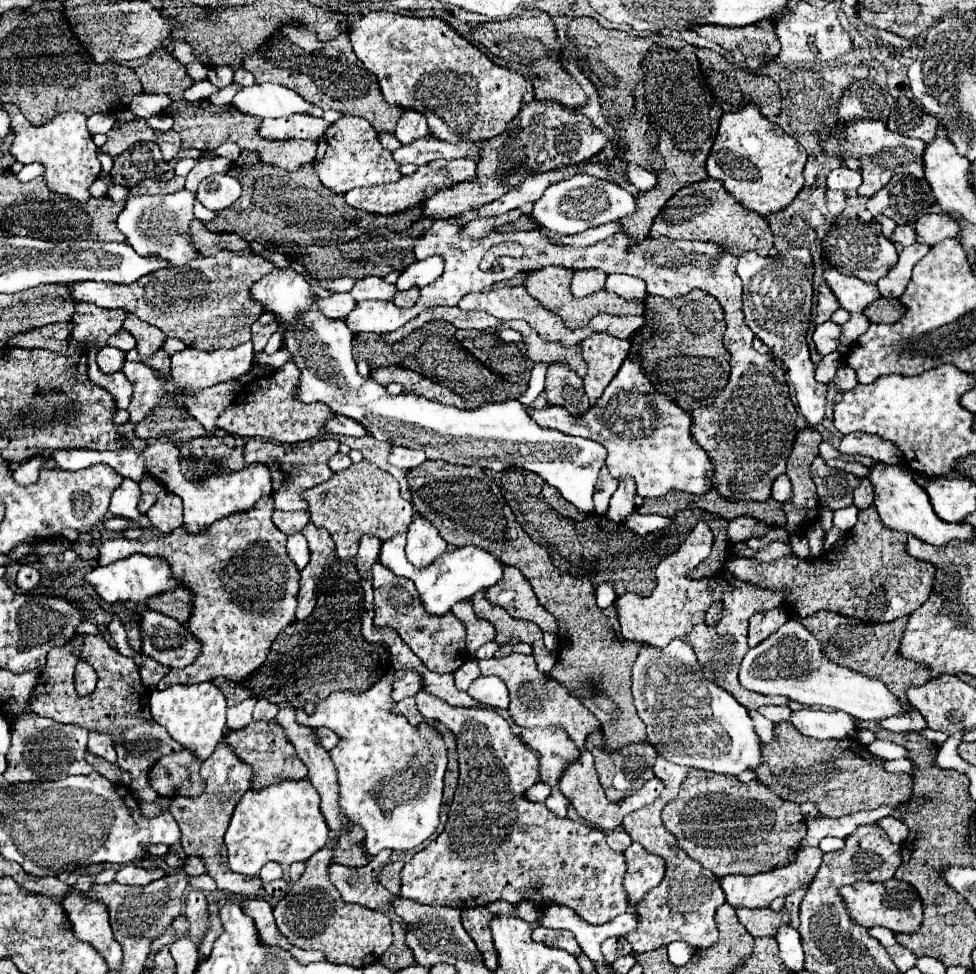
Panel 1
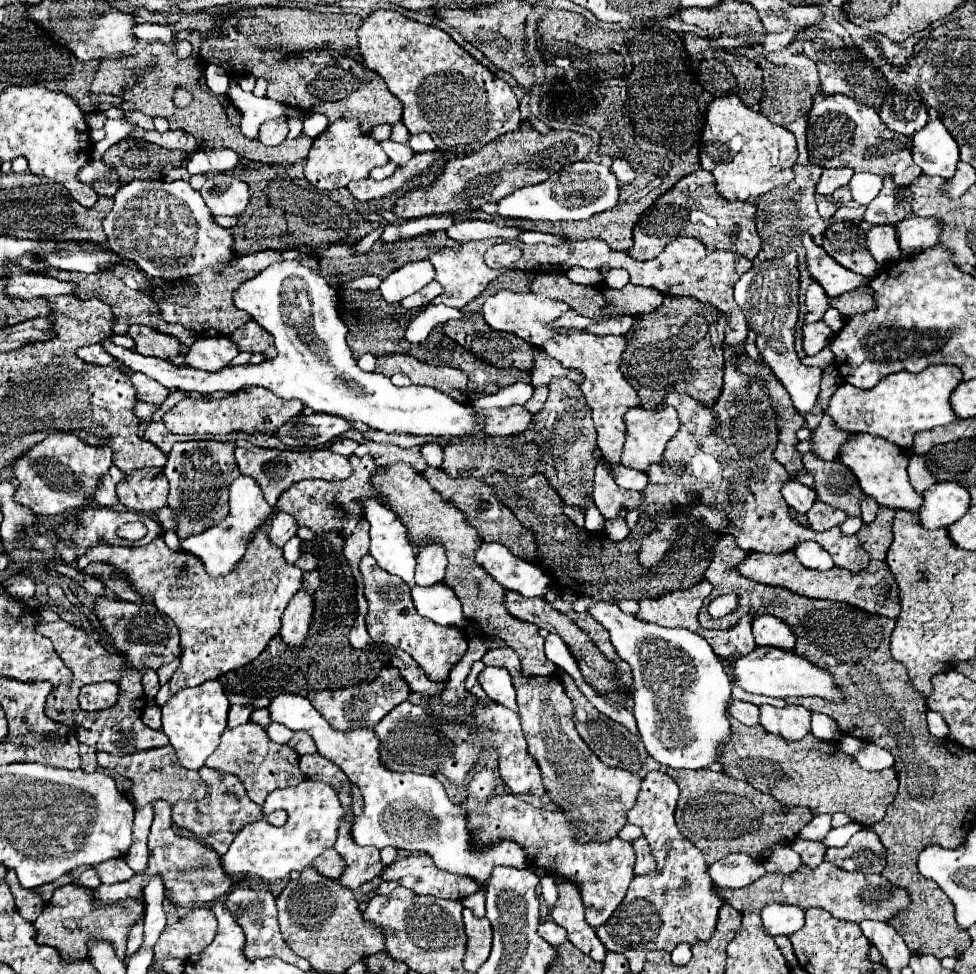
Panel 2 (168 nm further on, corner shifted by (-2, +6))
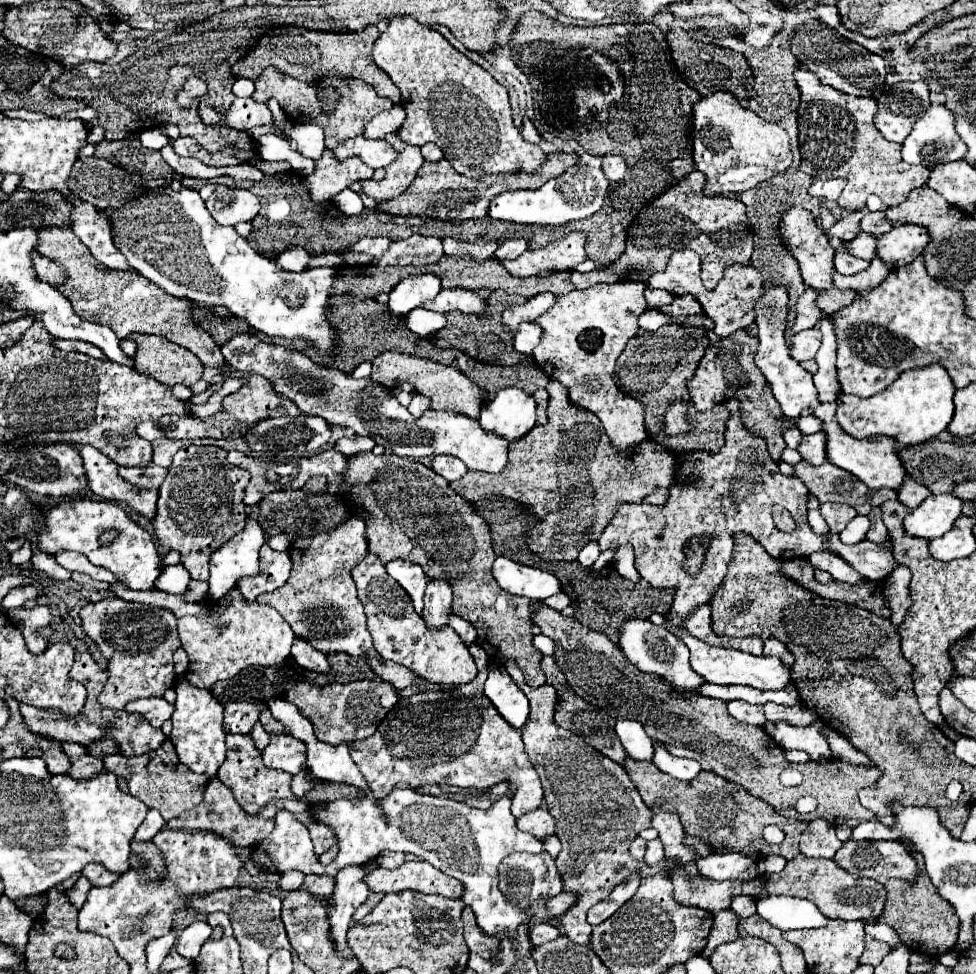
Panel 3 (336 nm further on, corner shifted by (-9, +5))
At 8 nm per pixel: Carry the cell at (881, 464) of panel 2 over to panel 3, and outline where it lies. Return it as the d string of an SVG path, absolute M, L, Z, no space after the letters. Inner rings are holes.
M826 402L826 404L816 406L814 416L818 416L824 422L822 430L828 434L828 444L826 444L828 462L852 472L866 486L870 486L870 490L890 488L898 492L902 488L904 478L906 478L906 468L902 466L902 460L898 458L898 450L900 450L898 442L886 436L874 436L874 438L864 438L864 440L856 440L848 436L836 422L836 402Z

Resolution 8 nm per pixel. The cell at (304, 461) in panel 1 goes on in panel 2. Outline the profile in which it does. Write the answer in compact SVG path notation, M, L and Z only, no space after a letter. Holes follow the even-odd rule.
M235 441L235 459L241 475L253 477L263 491L265 501L275 507L279 495L289 489L293 483L303 479L325 479L325 481L343 481L353 469L347 457L333 453L331 449L315 449L315 451L279 451L279 449L261 449L251 445L249 441Z

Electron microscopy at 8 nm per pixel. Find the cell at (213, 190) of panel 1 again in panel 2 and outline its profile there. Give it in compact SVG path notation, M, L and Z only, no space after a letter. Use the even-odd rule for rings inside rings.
M217 173L207 177L201 189L201 197L205 199L213 215L237 217L245 211L249 203L249 189L247 183L235 179L233 175Z

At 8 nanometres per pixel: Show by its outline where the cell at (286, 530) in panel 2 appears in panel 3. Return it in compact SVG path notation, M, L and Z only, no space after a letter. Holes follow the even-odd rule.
M276 534L276 536L270 536L270 538L268 538L268 544L270 544L270 548L272 548L272 550L278 550L278 552L282 552L282 550L288 550L288 548L290 548L288 534Z

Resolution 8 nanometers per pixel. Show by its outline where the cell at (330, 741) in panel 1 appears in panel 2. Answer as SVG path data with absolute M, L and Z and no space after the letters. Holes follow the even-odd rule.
M299 731L299 733L295 733L293 735L293 739L287 743L299 757L301 755L307 755L307 753L315 753L317 751L317 747L315 747L315 743L313 743L313 739L309 737L309 733L305 733L305 731Z

